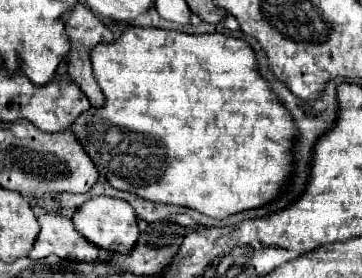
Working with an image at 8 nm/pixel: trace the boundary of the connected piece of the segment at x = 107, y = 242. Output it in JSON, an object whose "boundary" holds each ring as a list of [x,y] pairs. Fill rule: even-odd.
{"boundary":[[[96,197],[86,201],[72,217],[74,227],[86,237],[90,239],[90,243],[98,245],[100,249],[106,249],[110,253],[126,253],[130,251],[130,247],[134,247],[134,243],[138,241],[140,229],[138,229],[138,219],[134,209],[120,199],[112,199],[112,197]]]}

